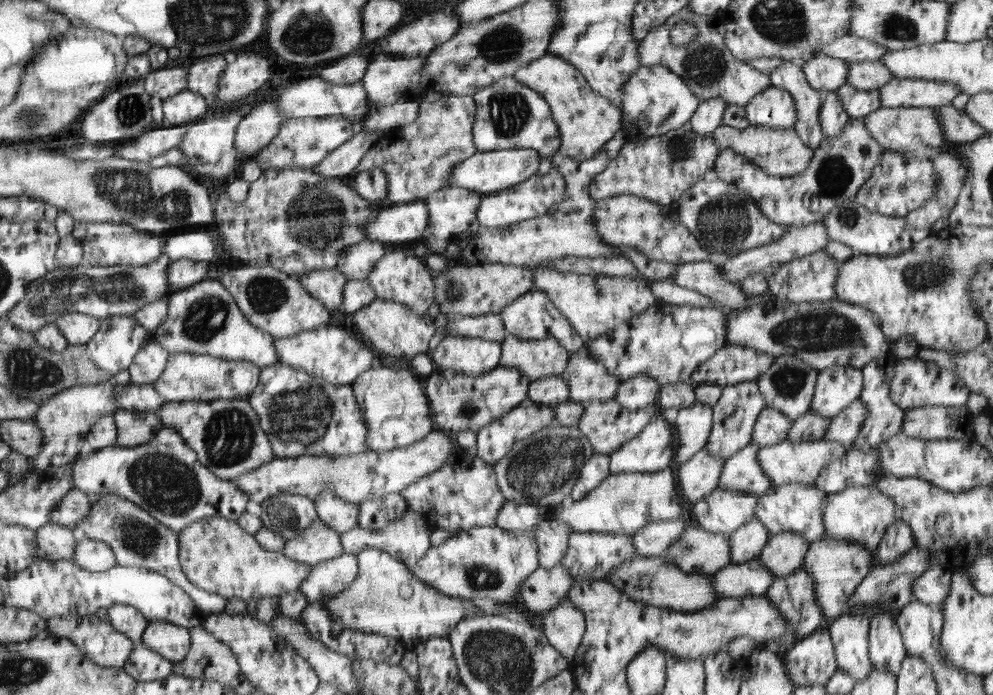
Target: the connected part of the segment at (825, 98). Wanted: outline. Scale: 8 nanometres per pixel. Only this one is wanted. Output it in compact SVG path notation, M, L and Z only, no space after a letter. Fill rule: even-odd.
M830 90L822 95L822 108L820 108L820 126L824 137L836 138L844 132L844 126L851 120L844 112L836 90Z

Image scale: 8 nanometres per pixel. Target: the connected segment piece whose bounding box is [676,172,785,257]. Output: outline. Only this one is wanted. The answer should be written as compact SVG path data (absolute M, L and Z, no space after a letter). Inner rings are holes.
M712 172L687 189L676 204L680 222L709 254L722 252L728 257L736 256L782 239L785 234L784 227L772 222L748 194L724 180L716 180Z

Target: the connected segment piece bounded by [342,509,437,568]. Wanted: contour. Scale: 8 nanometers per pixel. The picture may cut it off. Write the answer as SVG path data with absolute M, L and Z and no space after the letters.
M407 509L404 516L396 523L390 524L387 528L380 531L368 531L356 526L352 531L348 531L342 535L344 552L343 554L357 555L362 550L374 548L388 552L398 562L403 562L407 567L412 567L416 562L423 558L427 551L431 548L430 534L437 527L436 522L432 522L426 516L420 516L418 512Z

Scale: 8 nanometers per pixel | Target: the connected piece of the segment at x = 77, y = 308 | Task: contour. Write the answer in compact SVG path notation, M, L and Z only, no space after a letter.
M164 254L145 266L91 267L83 264L76 269L60 266L39 281L32 282L28 293L7 313L5 320L18 329L35 332L46 324L56 323L64 314L83 313L100 320L117 315L133 316L142 306L157 302L160 298L168 299L176 291L167 278L170 260Z

